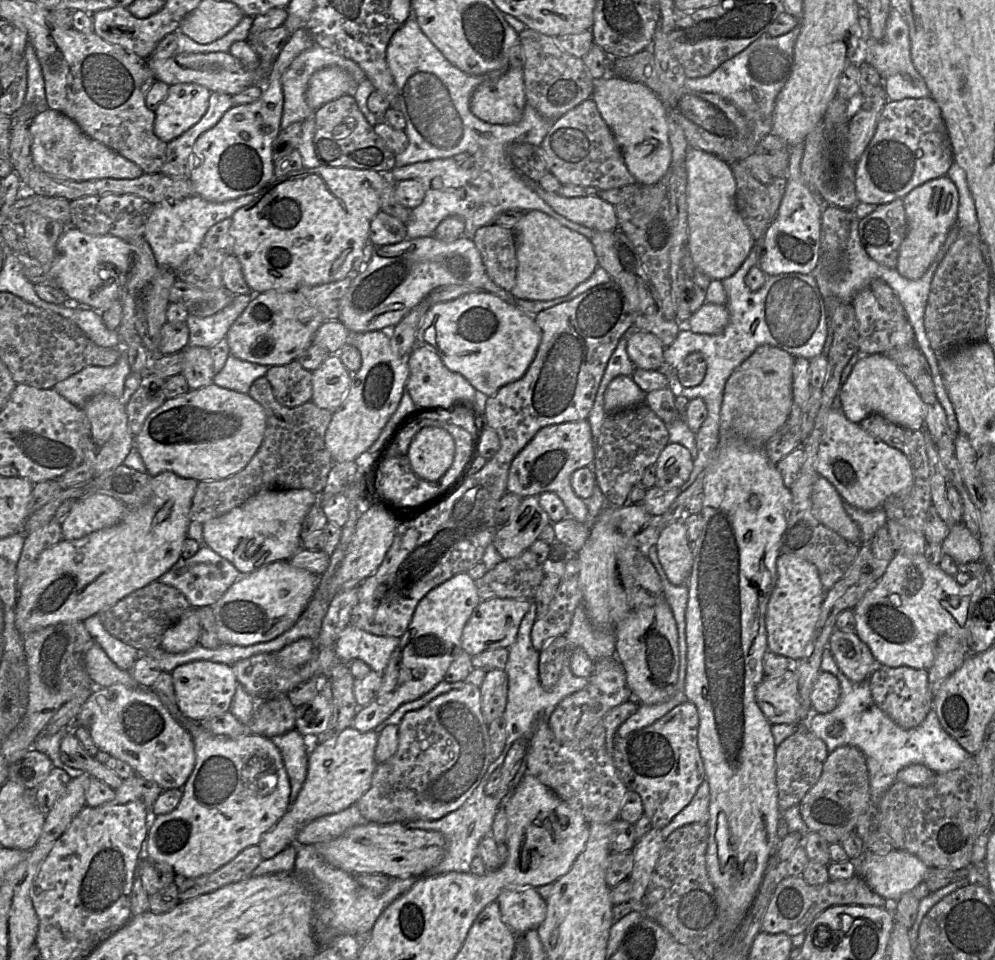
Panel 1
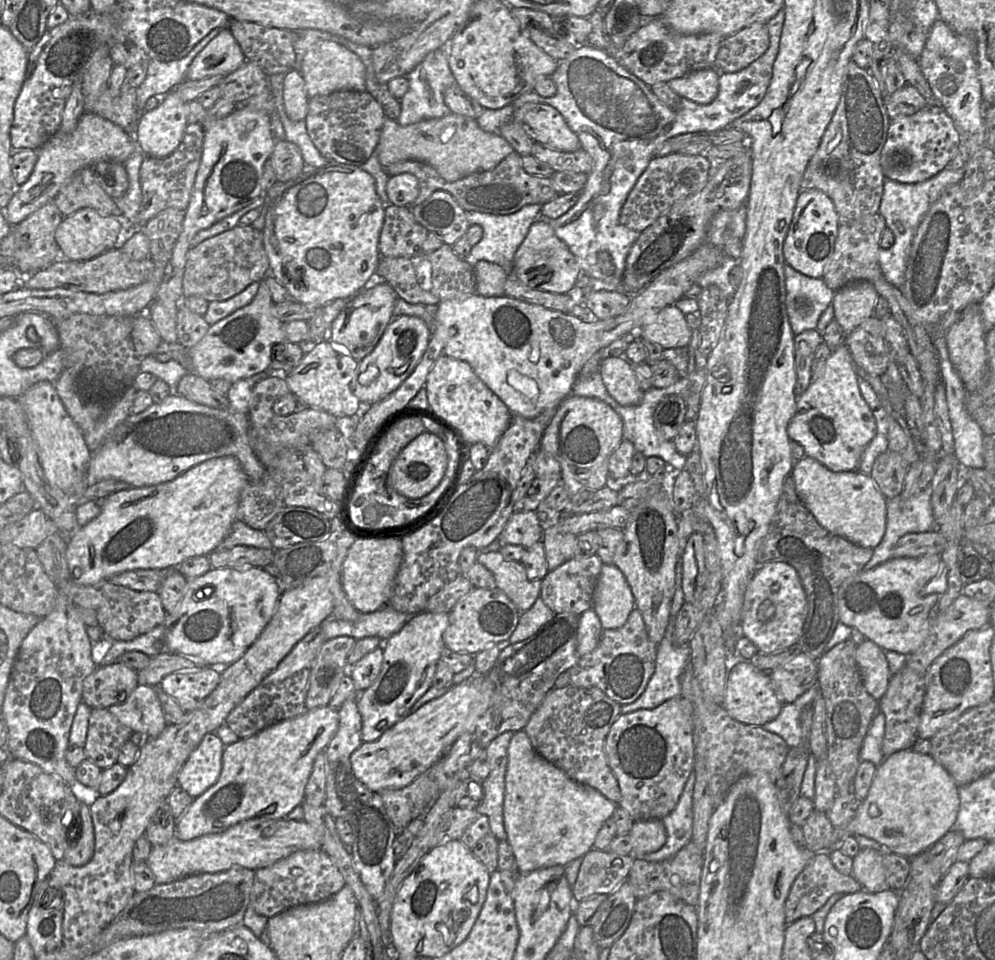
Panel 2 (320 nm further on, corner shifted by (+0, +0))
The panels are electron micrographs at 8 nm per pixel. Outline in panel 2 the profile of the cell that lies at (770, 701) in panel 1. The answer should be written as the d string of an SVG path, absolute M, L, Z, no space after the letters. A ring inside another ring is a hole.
M737 659L727 673L722 706L733 719L743 724L763 726L779 715L783 703L774 690L769 672L760 671L750 661Z

